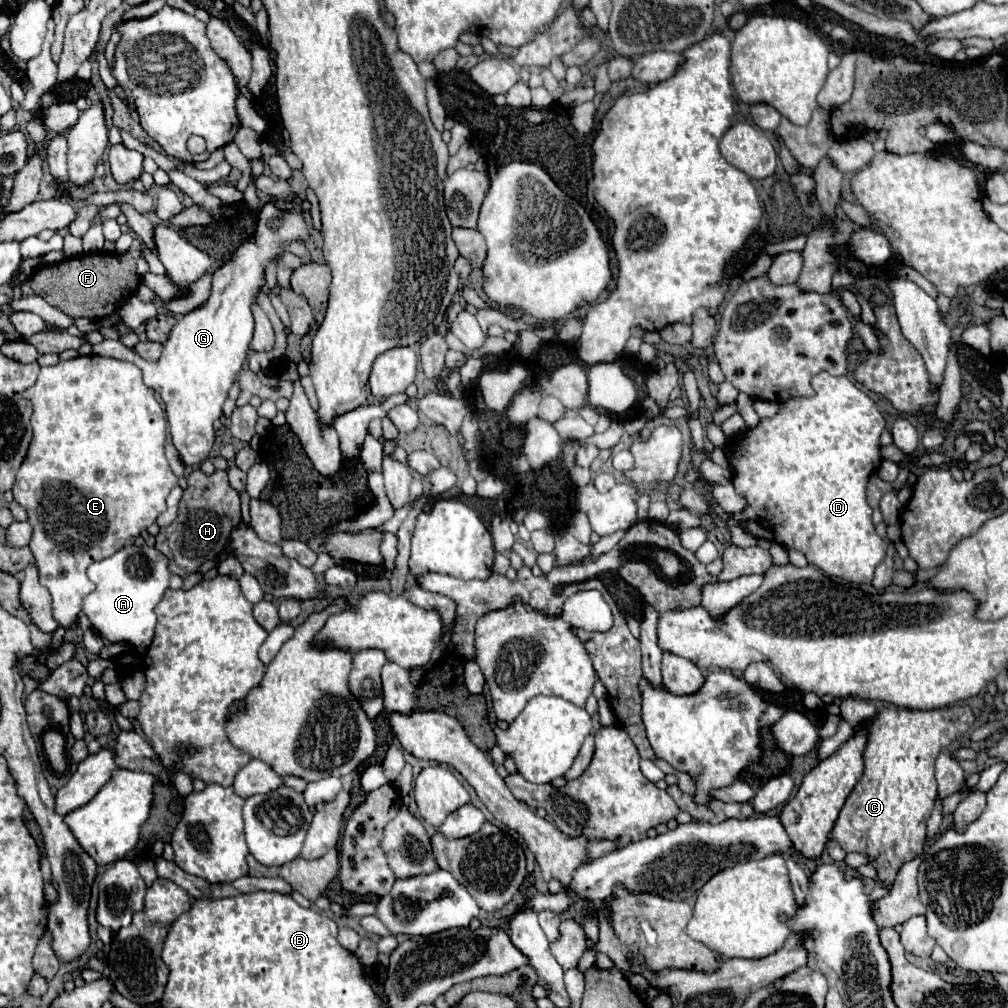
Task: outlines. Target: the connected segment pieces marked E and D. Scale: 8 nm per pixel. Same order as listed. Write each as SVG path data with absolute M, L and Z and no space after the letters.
M97 354L41 368L35 386L27 388L23 396L33 404L33 440L17 472L13 498L27 510L27 522L33 526L29 548L35 556L41 584L53 596L53 616L63 628L69 628L81 612L83 598L95 588L85 574L87 566L131 546L165 510L165 500L177 486L177 476L165 458L167 418L163 404L143 384L143 374L133 362Z
M819 372L813 378L813 388L815 396L781 402L777 416L761 420L759 426L735 436L727 444L729 460L735 470L735 490L749 500L749 506L735 514L735 518L755 538L769 538L785 548L803 552L809 564L815 564L829 576L869 584L875 566L885 558L887 544L875 534L871 506L865 500L867 480L881 464L879 436L885 430L885 420L865 390L847 376Z

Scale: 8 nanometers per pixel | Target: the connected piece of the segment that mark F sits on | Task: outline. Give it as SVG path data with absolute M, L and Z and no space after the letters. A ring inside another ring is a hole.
M133 240L131 248L125 254L85 254L77 258L67 258L59 264L39 266L29 284L35 294L45 298L51 306L63 310L71 318L89 318L99 320L111 314L117 306L117 300L125 296L125 292L135 292L139 286L139 276L135 270L135 262L141 256L141 240Z

